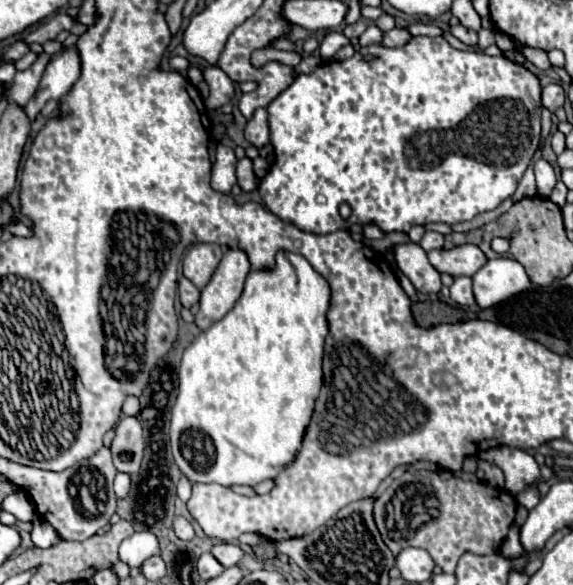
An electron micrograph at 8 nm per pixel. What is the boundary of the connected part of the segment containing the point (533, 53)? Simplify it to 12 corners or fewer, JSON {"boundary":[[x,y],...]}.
{"boundary":[[521,49],[527,61],[541,70],[551,69],[547,53],[541,49]]}

